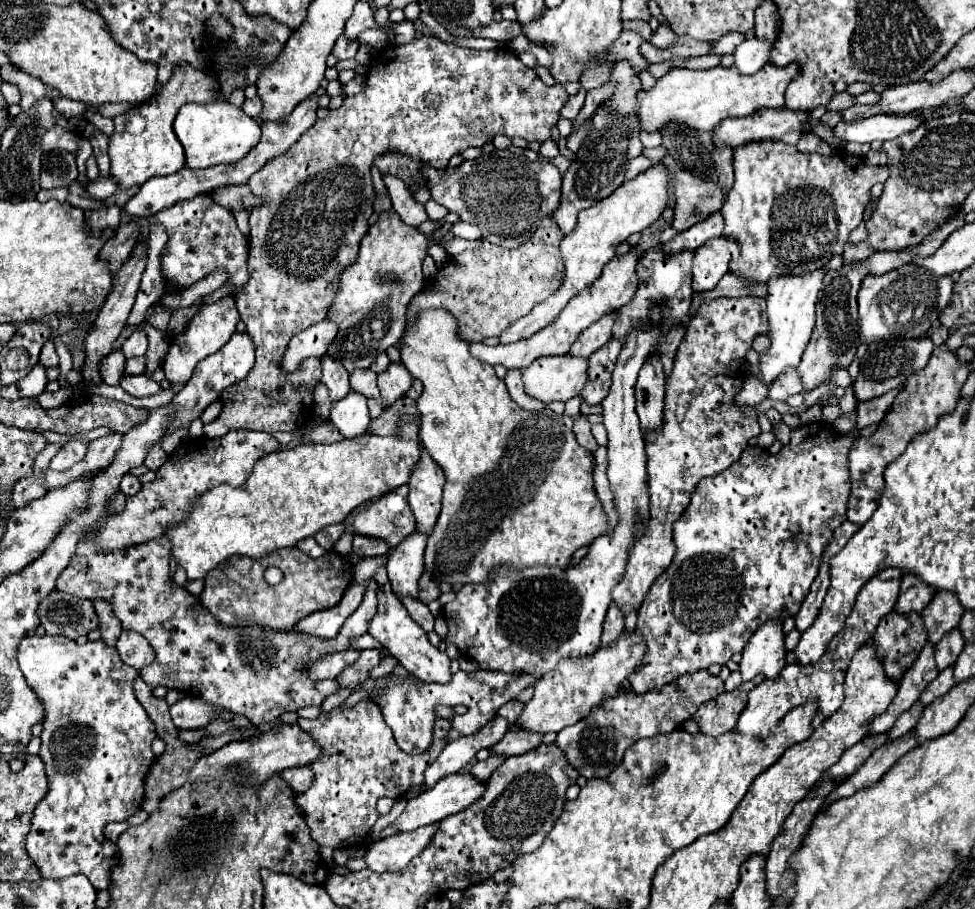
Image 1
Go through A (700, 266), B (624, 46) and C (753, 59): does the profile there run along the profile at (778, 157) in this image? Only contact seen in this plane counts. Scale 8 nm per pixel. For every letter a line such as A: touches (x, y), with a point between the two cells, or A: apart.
A: touches (737, 245)
B: apart
C: apart

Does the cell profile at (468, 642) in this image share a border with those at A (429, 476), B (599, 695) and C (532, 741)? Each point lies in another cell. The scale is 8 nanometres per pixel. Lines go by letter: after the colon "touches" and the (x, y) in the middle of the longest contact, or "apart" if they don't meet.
A: apart
B: touches (567, 658)
C: apart

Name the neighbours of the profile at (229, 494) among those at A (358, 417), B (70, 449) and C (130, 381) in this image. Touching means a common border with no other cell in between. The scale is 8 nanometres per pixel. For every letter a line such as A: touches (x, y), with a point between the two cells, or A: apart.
A: touches (354, 437)
B: apart
C: apart

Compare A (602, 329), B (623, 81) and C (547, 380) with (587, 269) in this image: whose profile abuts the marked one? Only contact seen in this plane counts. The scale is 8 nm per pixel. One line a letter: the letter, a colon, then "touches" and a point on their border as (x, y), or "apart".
A: apart
B: touches (591, 206)
C: apart

